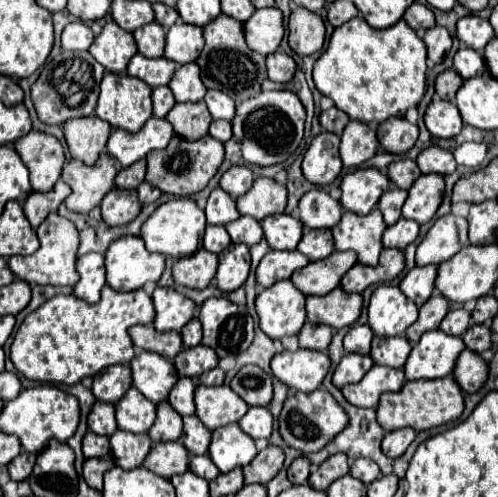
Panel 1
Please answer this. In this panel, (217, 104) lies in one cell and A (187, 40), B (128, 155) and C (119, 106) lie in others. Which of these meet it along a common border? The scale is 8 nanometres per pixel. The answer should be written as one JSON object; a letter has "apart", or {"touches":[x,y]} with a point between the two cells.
{"A":"apart","B":"apart","C":"apart"}

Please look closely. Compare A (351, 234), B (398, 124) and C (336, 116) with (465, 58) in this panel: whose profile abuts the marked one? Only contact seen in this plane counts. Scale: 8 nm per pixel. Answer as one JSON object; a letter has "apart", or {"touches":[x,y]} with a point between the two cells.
{"A":"apart","B":"apart","C":"apart"}

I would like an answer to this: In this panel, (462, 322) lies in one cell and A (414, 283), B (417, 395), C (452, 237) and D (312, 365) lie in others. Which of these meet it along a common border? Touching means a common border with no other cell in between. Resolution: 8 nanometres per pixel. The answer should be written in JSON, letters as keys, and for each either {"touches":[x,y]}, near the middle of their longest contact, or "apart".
{"A":"apart","B":"apart","C":"apart","D":"apart"}

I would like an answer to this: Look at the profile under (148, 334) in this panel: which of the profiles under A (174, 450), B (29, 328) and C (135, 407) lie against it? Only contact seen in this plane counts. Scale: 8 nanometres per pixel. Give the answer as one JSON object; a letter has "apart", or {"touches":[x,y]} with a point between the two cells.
{"A":"apart","B":{"touches":[129,334]},"C":"apart"}

